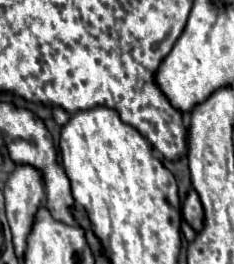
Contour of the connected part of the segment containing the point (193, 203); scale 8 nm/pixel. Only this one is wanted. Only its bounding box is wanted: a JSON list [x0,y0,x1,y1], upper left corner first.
[182,191,204,231]

